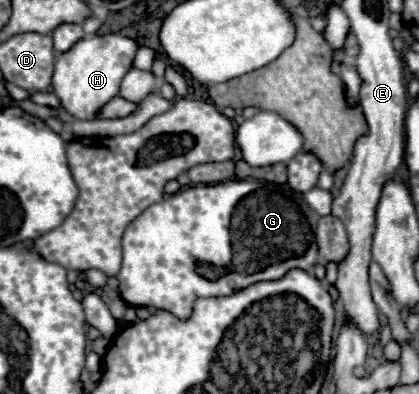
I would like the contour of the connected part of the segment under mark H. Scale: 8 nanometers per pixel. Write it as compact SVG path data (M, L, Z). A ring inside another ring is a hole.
M94 34L78 40L70 50L58 52L54 58L52 86L62 108L80 120L92 120L96 112L114 96L118 96L122 76L132 68L136 42L118 34Z

